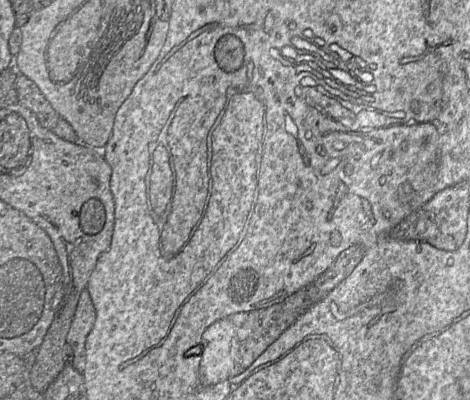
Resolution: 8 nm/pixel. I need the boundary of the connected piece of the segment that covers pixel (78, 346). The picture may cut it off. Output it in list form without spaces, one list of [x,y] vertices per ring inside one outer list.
[[[85,288],[79,297],[76,311],[71,322],[66,343],[73,351],[71,365],[82,374],[85,367],[85,343],[96,319],[96,311],[89,291]]]

